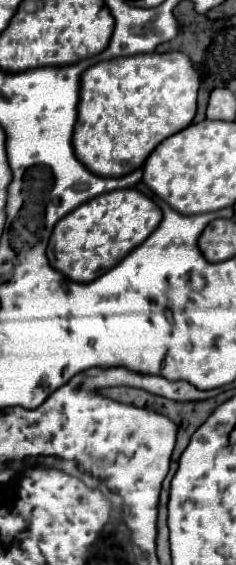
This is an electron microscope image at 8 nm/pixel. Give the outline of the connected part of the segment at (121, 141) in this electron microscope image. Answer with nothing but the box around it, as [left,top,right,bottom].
[73,51,199,177]

